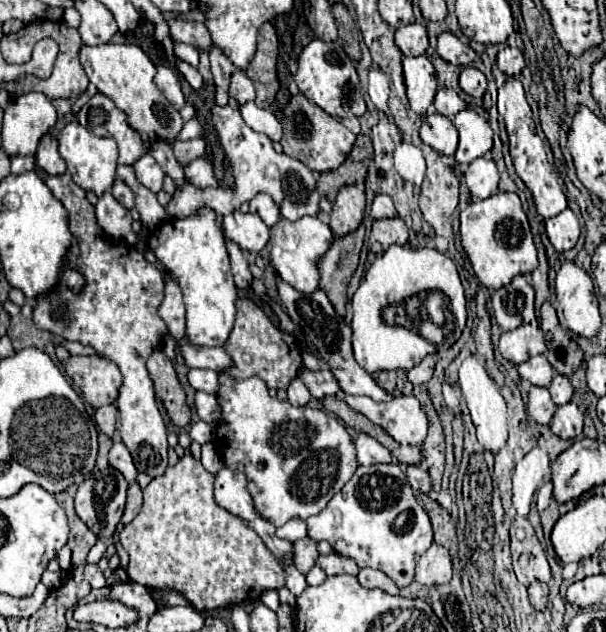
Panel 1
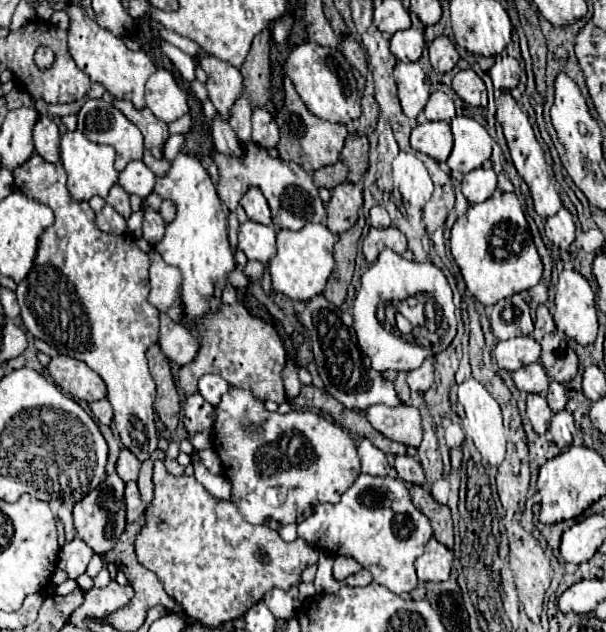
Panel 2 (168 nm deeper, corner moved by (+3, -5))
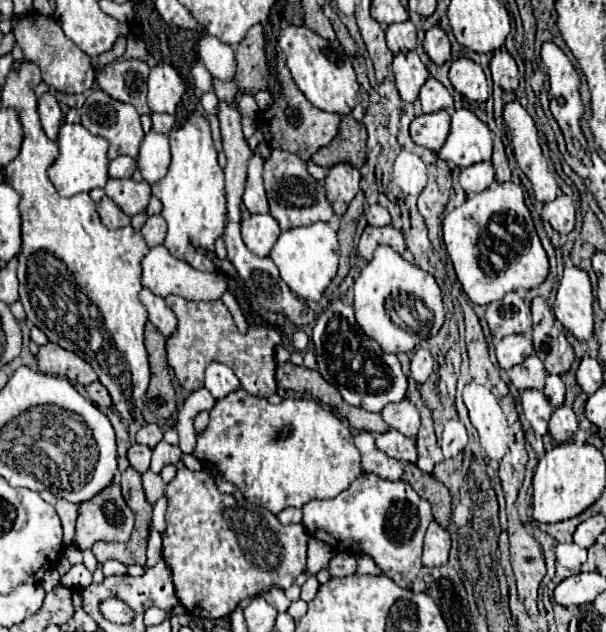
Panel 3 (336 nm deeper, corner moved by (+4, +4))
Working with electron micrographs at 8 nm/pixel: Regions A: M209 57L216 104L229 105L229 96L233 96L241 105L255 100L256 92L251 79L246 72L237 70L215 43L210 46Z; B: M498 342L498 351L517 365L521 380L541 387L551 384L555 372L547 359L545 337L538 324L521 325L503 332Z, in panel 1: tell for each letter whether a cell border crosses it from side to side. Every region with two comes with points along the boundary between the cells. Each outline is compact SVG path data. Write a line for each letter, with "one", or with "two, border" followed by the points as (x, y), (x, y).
A: two, border (237, 71), (228, 78), (227, 92), (230, 95)
B: two, border (545, 354), (540, 353), (529, 356), (517, 366)

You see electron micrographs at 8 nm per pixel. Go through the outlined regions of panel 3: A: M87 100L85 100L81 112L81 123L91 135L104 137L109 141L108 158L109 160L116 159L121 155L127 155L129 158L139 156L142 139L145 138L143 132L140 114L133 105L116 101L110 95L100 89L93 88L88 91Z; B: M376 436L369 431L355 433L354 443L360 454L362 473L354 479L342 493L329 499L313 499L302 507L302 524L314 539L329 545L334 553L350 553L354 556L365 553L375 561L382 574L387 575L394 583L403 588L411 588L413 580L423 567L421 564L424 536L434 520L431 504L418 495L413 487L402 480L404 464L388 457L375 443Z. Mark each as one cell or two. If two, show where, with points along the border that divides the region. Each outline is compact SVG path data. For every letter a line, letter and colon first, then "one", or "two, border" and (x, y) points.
A: one
B: two, border (362, 472), (374, 473), (389, 480), (401, 480)

